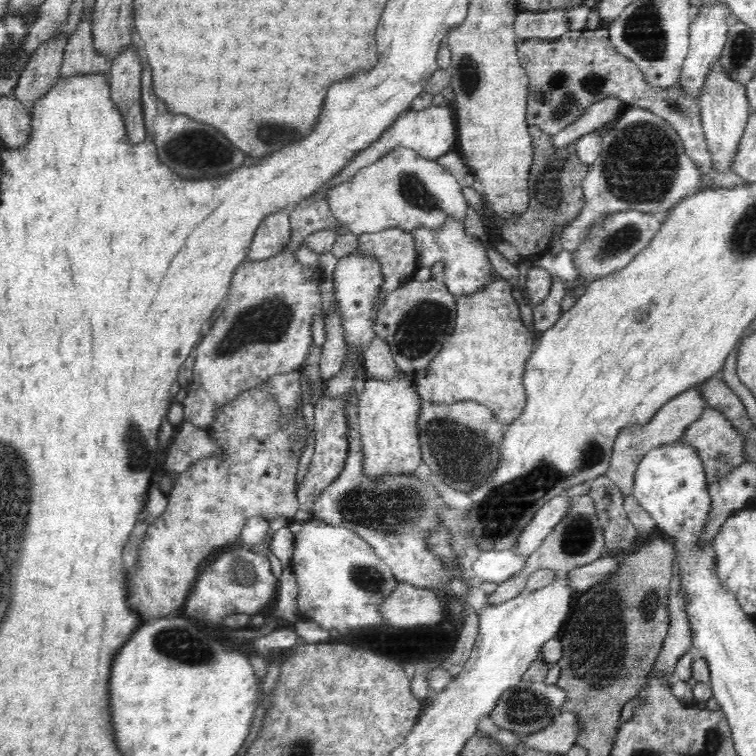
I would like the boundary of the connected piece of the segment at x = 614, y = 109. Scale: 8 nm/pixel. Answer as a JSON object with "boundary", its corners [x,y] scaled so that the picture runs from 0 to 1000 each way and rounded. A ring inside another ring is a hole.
{"boundary":[[[807,130],[780,140],[767,156],[758,159],[754,167],[730,179],[728,192],[738,196],[749,194],[750,190],[761,190],[774,177],[792,173],[802,161],[815,157],[819,139],[817,132]]]}

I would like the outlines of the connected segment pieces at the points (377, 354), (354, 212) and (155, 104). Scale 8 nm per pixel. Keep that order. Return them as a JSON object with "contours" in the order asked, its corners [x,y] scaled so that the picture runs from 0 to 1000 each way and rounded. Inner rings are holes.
{"contours":[[[[503,447],[480,467],[479,481],[487,500],[508,507],[524,504],[533,495],[522,480],[517,462]]],[[[532,193],[517,197],[511,206],[505,206],[500,212],[492,213],[489,218],[475,224],[468,233],[458,239],[434,249],[430,265],[434,278],[456,306],[472,311],[492,311],[515,302],[546,306],[556,298],[578,303],[593,284],[612,290],[619,280],[620,270],[611,251],[611,245],[606,242],[606,237],[578,212],[566,212],[556,206],[548,197]]],[[[189,77],[190,98],[187,101],[187,127],[190,144],[194,179],[202,180],[208,190],[209,206],[230,228],[241,228],[241,233],[288,233],[288,228],[304,228],[304,222],[317,222],[323,217],[323,204],[310,196],[294,175],[288,177],[288,190],[280,190],[280,169],[275,164],[257,161],[249,153],[228,151],[220,143],[220,135],[212,134],[202,120],[200,87]]]]}

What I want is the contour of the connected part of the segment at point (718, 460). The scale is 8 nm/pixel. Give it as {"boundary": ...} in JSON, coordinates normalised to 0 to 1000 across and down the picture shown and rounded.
{"boundary":[[[934,540],[929,550],[905,571],[898,583],[913,587],[923,595],[938,642],[955,635],[963,624],[968,624],[971,619],[984,612],[985,578],[958,548],[944,541]]]}

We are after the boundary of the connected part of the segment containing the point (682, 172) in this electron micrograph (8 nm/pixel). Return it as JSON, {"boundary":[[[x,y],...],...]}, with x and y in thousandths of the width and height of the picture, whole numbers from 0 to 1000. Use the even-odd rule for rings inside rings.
{"boundary":[[[833,139],[812,168],[798,181],[794,206],[779,220],[770,251],[774,272],[753,291],[741,311],[743,331],[759,335],[779,299],[798,282],[839,276],[851,282],[885,279],[917,249],[923,250],[927,230],[907,204],[899,179],[873,153]]]}

